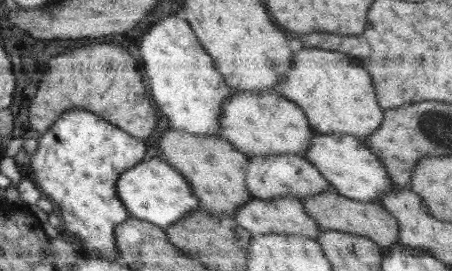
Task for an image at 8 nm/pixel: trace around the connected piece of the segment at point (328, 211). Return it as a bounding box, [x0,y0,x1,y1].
[301,190,399,253]

